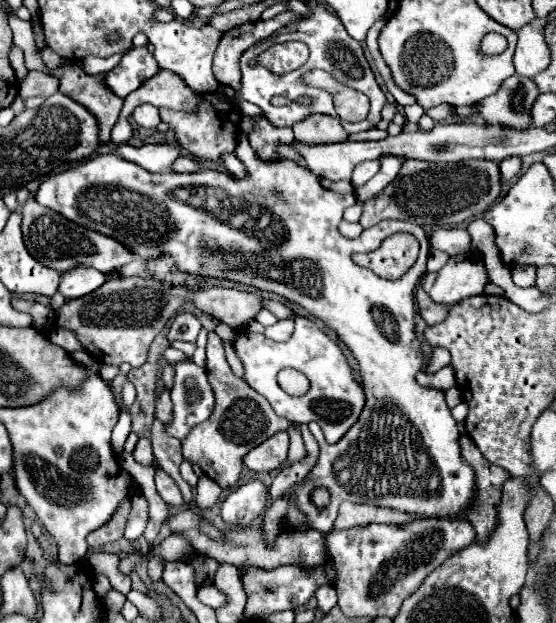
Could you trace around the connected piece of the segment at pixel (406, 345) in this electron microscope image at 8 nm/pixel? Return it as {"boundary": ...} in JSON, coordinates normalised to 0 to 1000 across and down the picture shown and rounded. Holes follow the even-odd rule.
{"boundary":[[[435,213],[428,220],[421,246],[446,271],[442,287],[410,284],[403,274],[270,278],[205,246],[173,249],[77,291],[65,307],[63,319],[79,332],[90,332],[94,339],[115,345],[119,352],[147,364],[180,371],[219,387],[237,406],[245,406],[259,419],[302,409],[327,435],[367,445],[403,445],[424,454],[460,461],[468,467],[496,470],[572,509],[633,563],[647,589],[658,650],[644,676],[608,711],[594,714],[579,695],[565,698],[576,714],[576,737],[568,750],[554,759],[554,769],[547,769],[547,775],[532,775],[525,788],[518,788],[504,801],[493,801],[475,823],[471,856],[482,878],[489,878],[496,862],[514,846],[518,814],[532,814],[550,830],[550,846],[558,849],[597,849],[615,804],[669,807],[712,820],[755,823],[763,830],[827,827],[853,798],[853,756],[838,750],[838,743],[827,737],[824,685],[799,644],[799,631],[784,624],[773,628],[752,618],[748,612],[752,596],[759,596],[759,589],[766,586],[755,547],[748,544],[748,490],[741,474],[741,464],[766,435],[766,416],[773,406],[763,368],[734,355],[687,355],[665,368],[655,368],[644,384],[622,384],[619,377],[612,377],[608,358],[615,355],[619,335],[640,326],[640,313],[629,291],[594,291],[561,281],[550,268],[540,268],[518,255],[471,262],[460,255],[453,236],[446,233],[446,220],[439,220]],[[493,303],[504,303],[518,326],[500,323],[489,310]],[[709,374],[741,374],[755,390],[752,419],[723,448],[687,448],[665,432],[644,429],[633,419],[633,408],[673,403],[694,380]],[[453,413],[464,413],[464,419],[446,422],[446,416]],[[482,432],[489,432],[496,445],[478,445],[475,438]],[[576,778],[590,782],[597,791],[597,807],[583,817],[565,814],[558,804],[561,785]]]}

